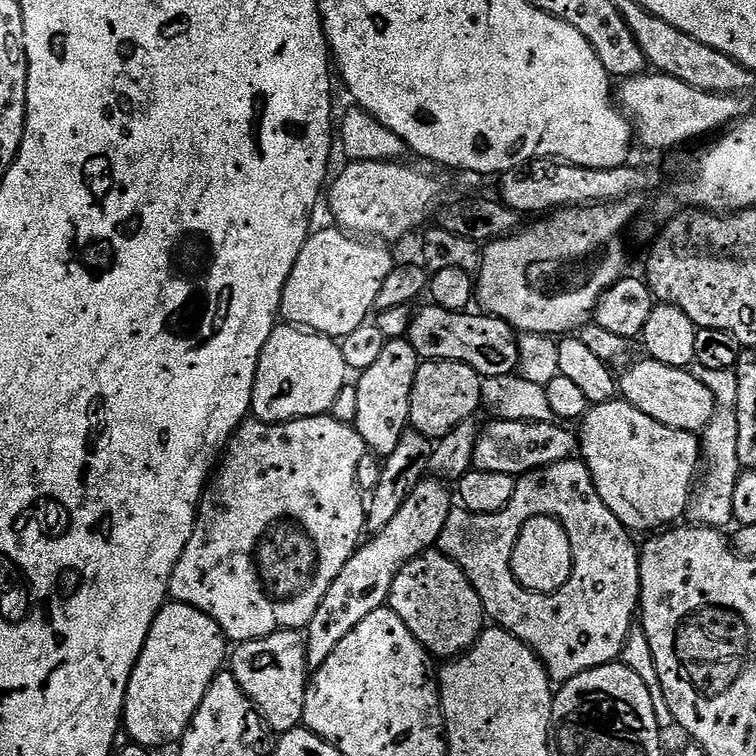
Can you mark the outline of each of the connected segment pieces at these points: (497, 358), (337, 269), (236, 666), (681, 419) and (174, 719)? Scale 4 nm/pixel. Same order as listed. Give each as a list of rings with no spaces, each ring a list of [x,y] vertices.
[[[435,306],[428,308],[416,308],[412,313],[412,321],[408,327],[407,340],[412,343],[414,350],[420,355],[421,361],[449,360],[450,362],[462,362],[470,366],[482,378],[490,376],[510,376],[518,368],[518,336],[517,333],[504,320],[497,316],[479,314],[475,316],[472,310],[463,312],[451,312]]]
[[[331,227],[321,232],[313,231],[302,246],[302,254],[298,254],[294,270],[290,270],[290,278],[286,278],[286,286],[282,290],[280,316],[283,323],[295,324],[309,332],[319,332],[322,336],[343,338],[350,334],[350,330],[358,330],[358,326],[362,326],[373,315],[378,290],[382,290],[382,282],[386,282],[394,266],[393,253],[379,243],[365,242],[353,238],[339,227]]]
[[[296,630],[275,632],[266,638],[235,645],[234,651],[236,653],[230,656],[232,676],[260,711],[265,725],[276,734],[301,727],[310,679],[310,669],[304,653],[304,636]]]
[[[651,358],[643,359],[630,365],[624,373],[619,373],[619,395],[630,406],[642,410],[642,414],[650,414],[654,422],[662,422],[662,426],[703,433],[718,416],[715,394],[698,377],[691,376],[688,368],[675,368]]]
[[[165,603],[154,618],[154,626],[150,626],[150,634],[146,638],[146,646],[142,646],[142,654],[130,674],[130,682],[124,699],[123,731],[133,744],[155,750],[167,744],[175,745],[183,740],[184,731],[190,726],[202,698],[206,698],[206,690],[214,682],[216,675],[225,667],[226,641],[218,622],[202,610],[189,604]]]

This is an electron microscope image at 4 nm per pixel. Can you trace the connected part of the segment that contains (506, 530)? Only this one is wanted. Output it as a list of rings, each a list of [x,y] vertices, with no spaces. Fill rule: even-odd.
[[[573,458],[554,462],[519,477],[514,498],[510,498],[508,505],[494,514],[478,514],[468,512],[462,506],[453,507],[450,518],[446,518],[446,526],[442,526],[438,550],[464,571],[482,602],[485,617],[495,627],[514,634],[514,638],[523,642],[544,664],[553,685],[559,686],[578,678],[578,674],[586,670],[614,664],[621,659],[620,651],[632,632],[632,623],[637,623],[640,607],[640,554],[638,544],[632,540],[635,540],[633,533],[618,522],[606,502],[598,498],[598,490],[583,460]],[[539,516],[552,516],[560,520],[568,531],[573,548],[573,572],[569,581],[550,594],[528,592],[511,572],[511,554],[514,553],[520,531],[530,518]]]

